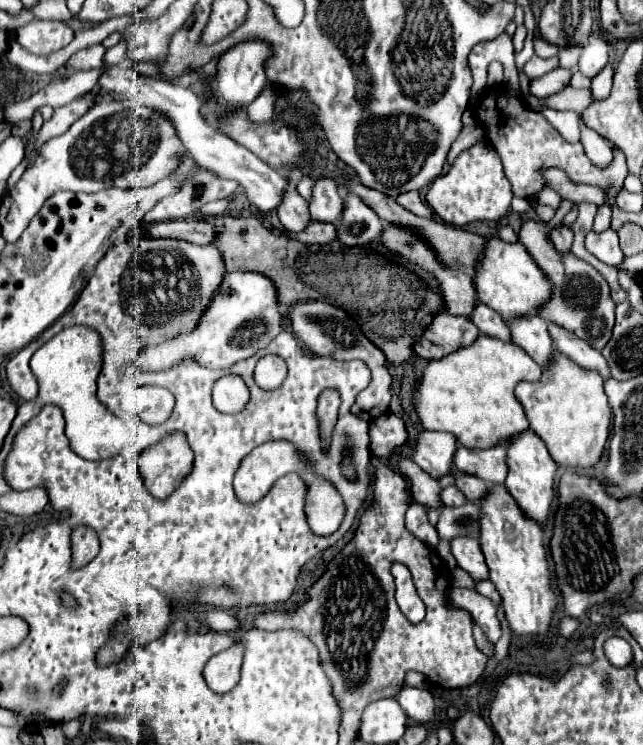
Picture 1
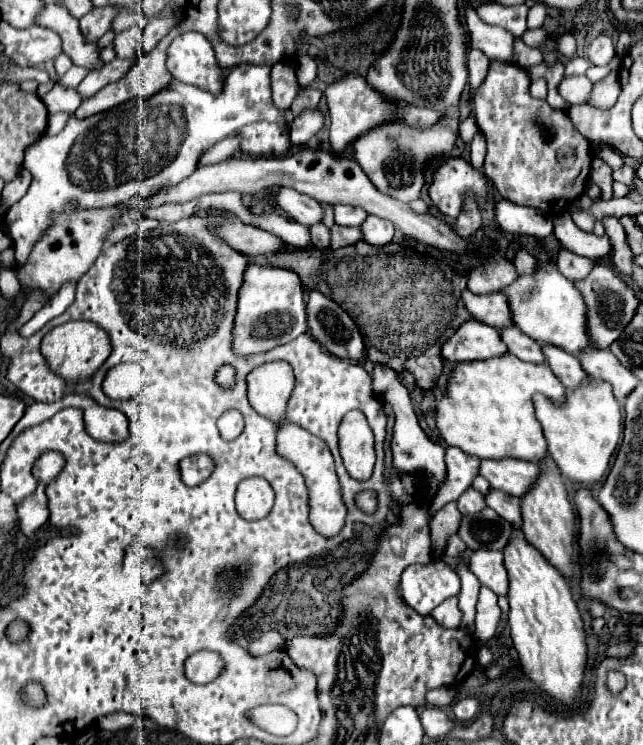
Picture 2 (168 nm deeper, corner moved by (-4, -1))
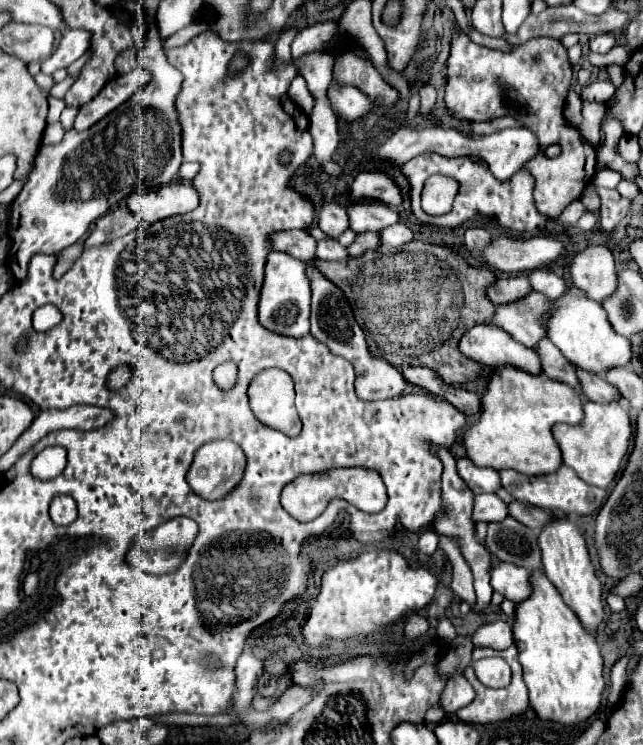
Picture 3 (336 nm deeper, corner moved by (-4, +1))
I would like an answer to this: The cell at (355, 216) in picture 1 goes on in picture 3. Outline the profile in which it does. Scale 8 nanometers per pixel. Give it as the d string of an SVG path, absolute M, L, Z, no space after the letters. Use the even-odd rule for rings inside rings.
M397 222L395 226L387 226L387 230L381 230L379 238L381 238L381 244L403 246L403 244L407 244L407 242L413 240L413 232L403 222Z

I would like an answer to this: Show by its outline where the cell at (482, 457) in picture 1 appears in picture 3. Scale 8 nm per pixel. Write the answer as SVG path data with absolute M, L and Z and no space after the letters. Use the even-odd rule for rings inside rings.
M565 464L551 474L541 474L535 478L527 478L525 474L519 474L517 470L499 470L503 488L519 502L529 502L531 506L541 506L545 510L559 510L563 514L569 516L585 516L585 514L593 514L595 510L599 510L607 498L607 490L597 488L597 486L589 486L583 480L577 478L577 474L567 468Z

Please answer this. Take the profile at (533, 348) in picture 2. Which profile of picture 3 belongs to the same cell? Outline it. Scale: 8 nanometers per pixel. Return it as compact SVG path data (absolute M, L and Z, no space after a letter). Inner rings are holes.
M547 338L539 340L539 344L535 346L535 352L539 354L541 370L545 372L545 376L549 376L553 380L561 380L577 390L575 368L571 366L571 362L567 362L567 358L563 358L563 354Z

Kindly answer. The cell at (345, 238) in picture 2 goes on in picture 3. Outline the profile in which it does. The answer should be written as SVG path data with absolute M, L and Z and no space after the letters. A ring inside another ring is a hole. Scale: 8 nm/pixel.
M357 234L355 242L351 246L347 246L347 252L351 256L359 256L369 248L377 248L379 246L379 234Z

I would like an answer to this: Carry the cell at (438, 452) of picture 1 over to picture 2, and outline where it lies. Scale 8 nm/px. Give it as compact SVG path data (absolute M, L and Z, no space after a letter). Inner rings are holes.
M449 446L445 454L445 464L447 464L447 482L435 496L429 508L429 516L433 516L447 502L457 500L467 488L471 488L473 480L479 476L481 460L475 460L475 456L467 456L463 450Z

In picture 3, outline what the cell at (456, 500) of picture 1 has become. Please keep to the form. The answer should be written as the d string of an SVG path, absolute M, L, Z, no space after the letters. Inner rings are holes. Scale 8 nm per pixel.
M477 494L475 496L475 510L473 510L475 522L499 522L507 518L507 504L501 502L495 494Z

